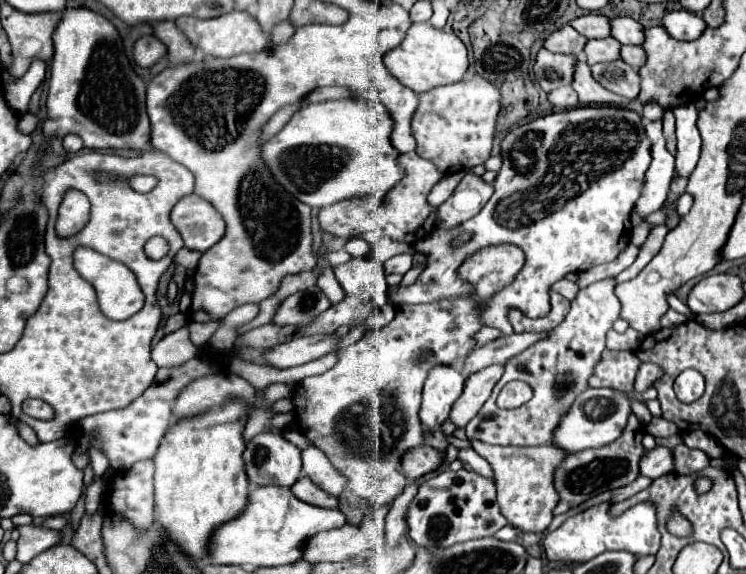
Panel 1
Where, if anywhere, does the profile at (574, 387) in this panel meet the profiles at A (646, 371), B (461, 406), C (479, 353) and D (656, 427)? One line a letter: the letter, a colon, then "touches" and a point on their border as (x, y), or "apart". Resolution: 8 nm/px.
A: apart
B: touches (488, 398)
C: touches (527, 347)
D: apart

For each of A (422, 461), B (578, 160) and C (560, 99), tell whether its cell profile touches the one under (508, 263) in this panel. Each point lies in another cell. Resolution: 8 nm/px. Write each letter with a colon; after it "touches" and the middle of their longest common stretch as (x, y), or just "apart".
A: touches (401, 461)
B: touches (472, 285)
C: apart

